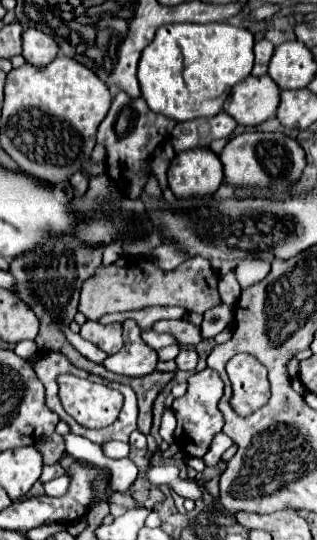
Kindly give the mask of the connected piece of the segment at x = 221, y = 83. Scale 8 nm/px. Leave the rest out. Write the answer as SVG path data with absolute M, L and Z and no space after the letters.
M166 24L144 48L138 64L142 96L148 108L178 122L216 116L230 90L250 76L254 34L232 24Z

